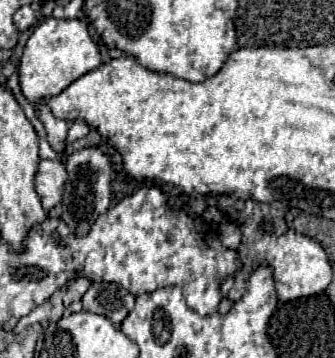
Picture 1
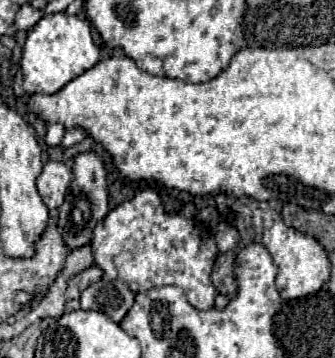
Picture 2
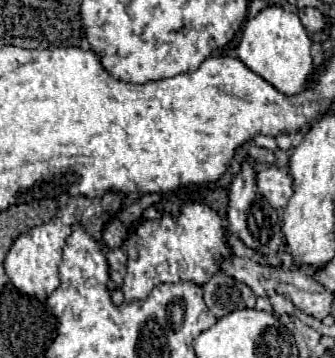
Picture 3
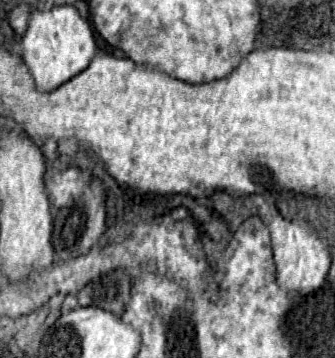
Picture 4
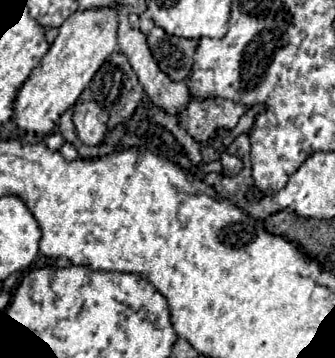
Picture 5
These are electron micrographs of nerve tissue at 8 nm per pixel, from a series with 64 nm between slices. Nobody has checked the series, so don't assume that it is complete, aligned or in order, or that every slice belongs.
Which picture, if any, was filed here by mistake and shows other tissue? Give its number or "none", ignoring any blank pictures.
none

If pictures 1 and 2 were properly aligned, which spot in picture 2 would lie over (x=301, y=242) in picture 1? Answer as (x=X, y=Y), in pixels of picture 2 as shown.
(x=301, y=242)

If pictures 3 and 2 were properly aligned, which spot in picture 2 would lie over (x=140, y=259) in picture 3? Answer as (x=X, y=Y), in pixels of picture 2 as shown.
(x=194, y=259)

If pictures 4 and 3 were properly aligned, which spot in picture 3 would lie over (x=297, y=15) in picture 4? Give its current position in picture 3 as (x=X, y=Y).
(x=37, y=15)

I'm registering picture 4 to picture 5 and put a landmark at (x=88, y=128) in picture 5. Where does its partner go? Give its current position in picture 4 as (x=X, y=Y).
(x=72, y=182)

